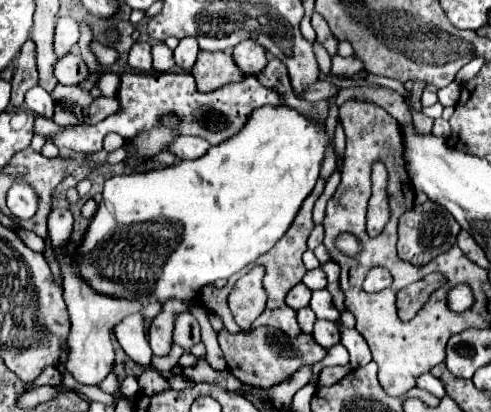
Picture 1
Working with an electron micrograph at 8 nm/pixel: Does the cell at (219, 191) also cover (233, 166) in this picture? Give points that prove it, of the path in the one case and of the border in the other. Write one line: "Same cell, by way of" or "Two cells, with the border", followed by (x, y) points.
Same cell, by way of (231, 182)

